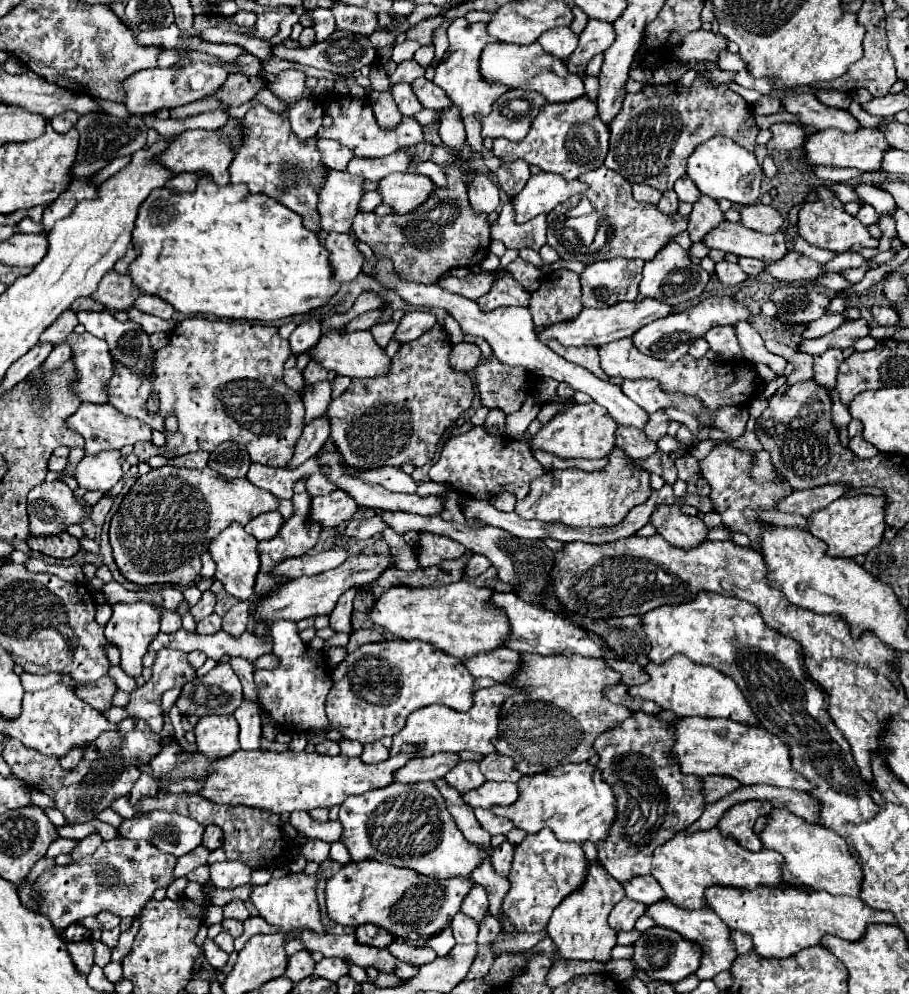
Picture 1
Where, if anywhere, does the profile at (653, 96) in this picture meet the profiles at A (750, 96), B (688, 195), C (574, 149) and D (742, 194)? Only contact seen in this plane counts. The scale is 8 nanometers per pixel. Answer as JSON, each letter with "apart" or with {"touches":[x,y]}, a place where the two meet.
{"A":{"touches":[740,95]},"B":{"touches":[676,180]},"C":{"touches":[608,144]},"D":{"touches":[712,137]}}

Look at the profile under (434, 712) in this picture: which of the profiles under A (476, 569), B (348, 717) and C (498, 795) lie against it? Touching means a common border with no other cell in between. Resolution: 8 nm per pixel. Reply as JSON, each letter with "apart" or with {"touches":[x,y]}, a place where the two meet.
{"A":"apart","B":{"touches":[438,704]},"C":"apart"}

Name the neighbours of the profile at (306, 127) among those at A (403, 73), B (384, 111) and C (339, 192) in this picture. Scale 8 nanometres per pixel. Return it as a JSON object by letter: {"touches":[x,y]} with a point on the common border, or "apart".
{"A":"apart","B":"apart","C":"apart"}

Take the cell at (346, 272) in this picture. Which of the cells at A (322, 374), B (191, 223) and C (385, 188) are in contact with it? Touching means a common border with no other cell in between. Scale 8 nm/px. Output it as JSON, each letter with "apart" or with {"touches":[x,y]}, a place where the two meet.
{"A":"apart","B":{"touches":[330,265]},"C":"apart"}

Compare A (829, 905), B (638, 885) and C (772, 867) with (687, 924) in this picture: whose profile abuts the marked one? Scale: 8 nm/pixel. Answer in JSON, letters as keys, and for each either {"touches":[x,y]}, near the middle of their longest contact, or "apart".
{"A":{"touches":[719,917]},"B":{"touches":[655,902]},"C":{"touches":[684,907]}}

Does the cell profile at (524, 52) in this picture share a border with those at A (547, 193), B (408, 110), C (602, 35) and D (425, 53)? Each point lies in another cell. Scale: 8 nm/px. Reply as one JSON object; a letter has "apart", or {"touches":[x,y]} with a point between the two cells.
{"A":"apart","B":"apart","C":{"touches":[571,72]},"D":"apart"}

